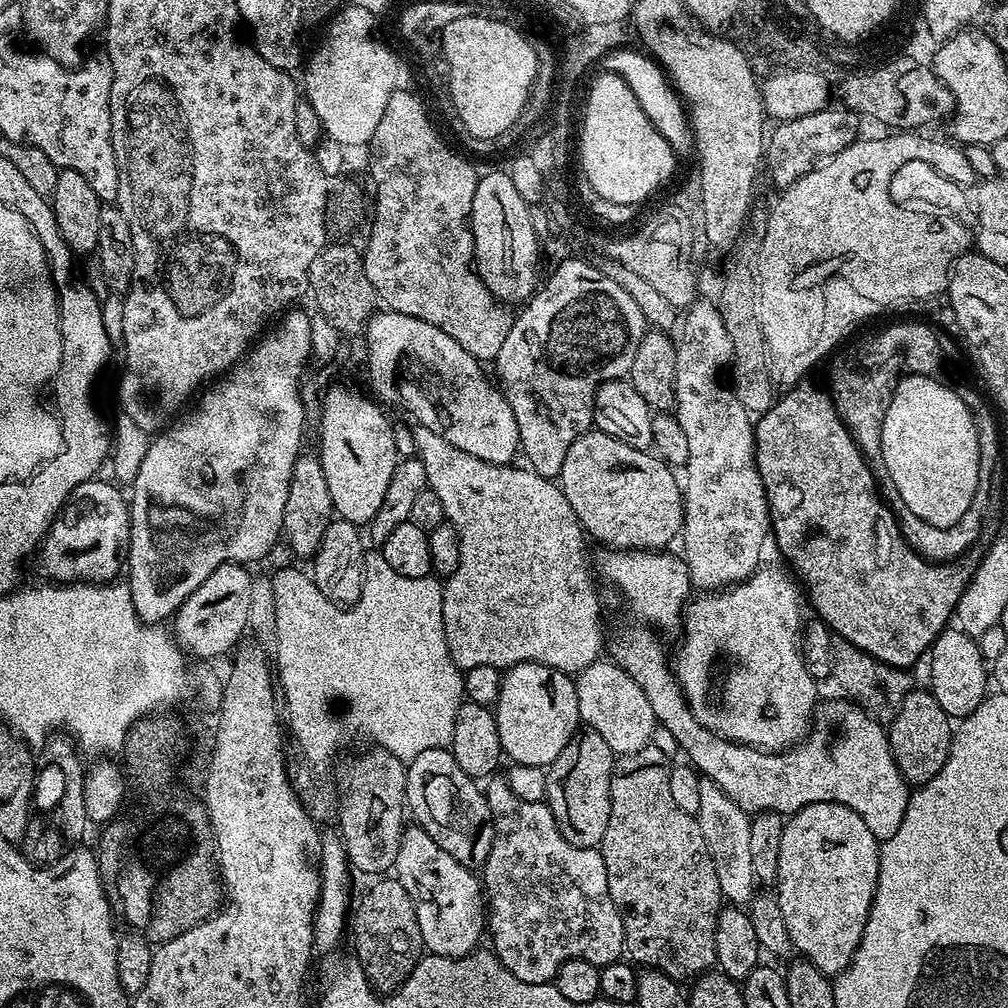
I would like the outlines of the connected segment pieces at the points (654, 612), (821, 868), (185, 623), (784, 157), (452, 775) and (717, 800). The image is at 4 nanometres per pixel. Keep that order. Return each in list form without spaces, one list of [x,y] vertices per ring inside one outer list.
[[[601,547],[599,551],[594,556],[594,568],[599,579],[603,583],[605,580],[606,583],[613,584],[620,591],[621,598],[628,603],[629,610],[638,619],[645,620],[648,624],[657,624],[660,628],[672,628],[675,624],[677,627],[681,623],[682,605],[694,592],[688,564],[683,555],[676,553],[675,556],[672,550],[643,552],[633,548]]]
[[[818,802],[791,813],[782,830],[774,897],[781,908],[793,949],[829,978],[839,976],[851,962],[866,930],[878,882],[880,845],[881,841],[870,834],[866,822],[862,822],[862,818],[854,814],[854,810],[834,802]]]
[[[242,564],[218,566],[218,570],[214,570],[214,574],[210,574],[210,578],[206,578],[206,582],[202,582],[202,586],[198,586],[198,590],[194,590],[194,594],[190,594],[185,598],[184,604],[177,608],[174,617],[174,625],[176,624],[174,632],[189,657],[227,657],[232,649],[236,647],[236,643],[238,643],[241,636],[245,635],[247,628],[244,627],[247,626],[248,615],[252,612],[252,576],[248,572],[251,571]]]
[[[841,106],[806,114],[802,118],[779,121],[766,140],[766,172],[772,175],[777,189],[789,188],[795,180],[811,172],[813,168],[827,164],[839,152],[855,144],[861,135],[860,123],[862,120],[857,113]]]
[[[448,748],[422,750],[406,768],[406,808],[415,823],[450,858],[458,858],[462,866],[473,870],[483,869],[492,845],[492,811],[488,809],[488,800],[481,785],[473,777],[464,773],[462,766],[453,758]]]
[[[701,777],[698,795],[699,804],[695,817],[699,822],[699,830],[702,831],[702,838],[706,841],[707,850],[710,851],[711,861],[714,862],[721,897],[734,906],[747,905],[756,892],[751,869],[751,817],[708,777]]]

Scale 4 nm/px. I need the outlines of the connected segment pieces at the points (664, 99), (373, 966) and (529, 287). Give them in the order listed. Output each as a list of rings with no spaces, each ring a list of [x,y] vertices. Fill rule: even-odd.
[[[609,51],[603,57],[602,64],[607,71],[622,78],[630,90],[634,90],[634,98],[638,98],[638,106],[646,113],[646,118],[666,138],[666,142],[672,147],[677,157],[683,158],[687,152],[691,153],[694,148],[694,133],[690,123],[690,112],[679,92],[672,86],[663,68],[651,55],[640,52],[613,52]],[[641,52],[641,53],[640,53]],[[644,55],[644,56],[643,56]]]
[[[388,876],[375,881],[373,884],[375,885],[363,896],[357,910],[355,907],[350,932],[351,935],[352,932],[354,934],[355,959],[362,966],[373,991],[381,994],[391,994],[404,984],[406,978],[416,968],[417,962],[423,957],[424,940],[421,938],[421,930],[419,929],[413,900],[406,894],[405,887],[402,886],[400,880]]]
[[[507,171],[488,172],[485,176],[483,173],[477,179],[474,198],[472,199],[471,222],[474,267],[482,278],[482,282],[490,289],[492,295],[501,302],[519,305],[521,302],[527,301],[538,288],[536,263],[540,260],[541,241],[534,234],[534,226],[530,222],[530,206],[519,197],[517,187],[513,185]]]

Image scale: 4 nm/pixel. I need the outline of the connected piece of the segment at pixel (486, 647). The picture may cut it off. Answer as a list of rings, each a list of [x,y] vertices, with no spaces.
[[[413,423],[411,430],[414,434],[418,458],[422,462],[422,466],[426,466],[428,487],[434,490],[434,494],[438,494],[439,500],[442,501],[444,519],[454,526],[454,530],[458,530],[460,539],[458,570],[454,570],[454,574],[443,581],[442,622],[446,630],[446,646],[452,661],[462,670],[473,668],[479,664],[492,664],[495,668],[507,670],[515,664],[533,660],[559,672],[579,674],[583,668],[590,666],[595,660],[601,659],[603,652],[600,651],[603,648],[605,651],[606,636],[604,640],[604,616],[600,613],[600,596],[596,593],[598,580],[594,575],[593,565],[590,563],[590,552],[588,556],[587,550],[584,549],[586,533],[580,527],[580,520],[574,514],[574,510],[570,510],[570,502],[566,502],[566,494],[561,490],[559,483],[555,479],[539,476],[537,472],[527,466],[516,468],[517,466],[512,464],[482,462],[482,458],[474,458],[474,454],[466,454],[466,450],[458,450],[458,446],[450,446],[450,442],[446,442],[446,438],[442,438],[442,434],[434,434],[434,430],[421,424]]]

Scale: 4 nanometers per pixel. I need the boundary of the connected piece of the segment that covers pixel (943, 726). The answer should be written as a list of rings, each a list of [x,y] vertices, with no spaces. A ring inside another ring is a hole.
[[[914,690],[906,694],[898,714],[887,725],[886,731],[888,745],[894,754],[894,762],[898,770],[904,775],[909,785],[919,786],[930,782],[930,778],[934,778],[934,774],[942,770],[950,754],[954,724],[946,714],[946,710],[938,706],[938,698],[934,698],[931,691]]]

